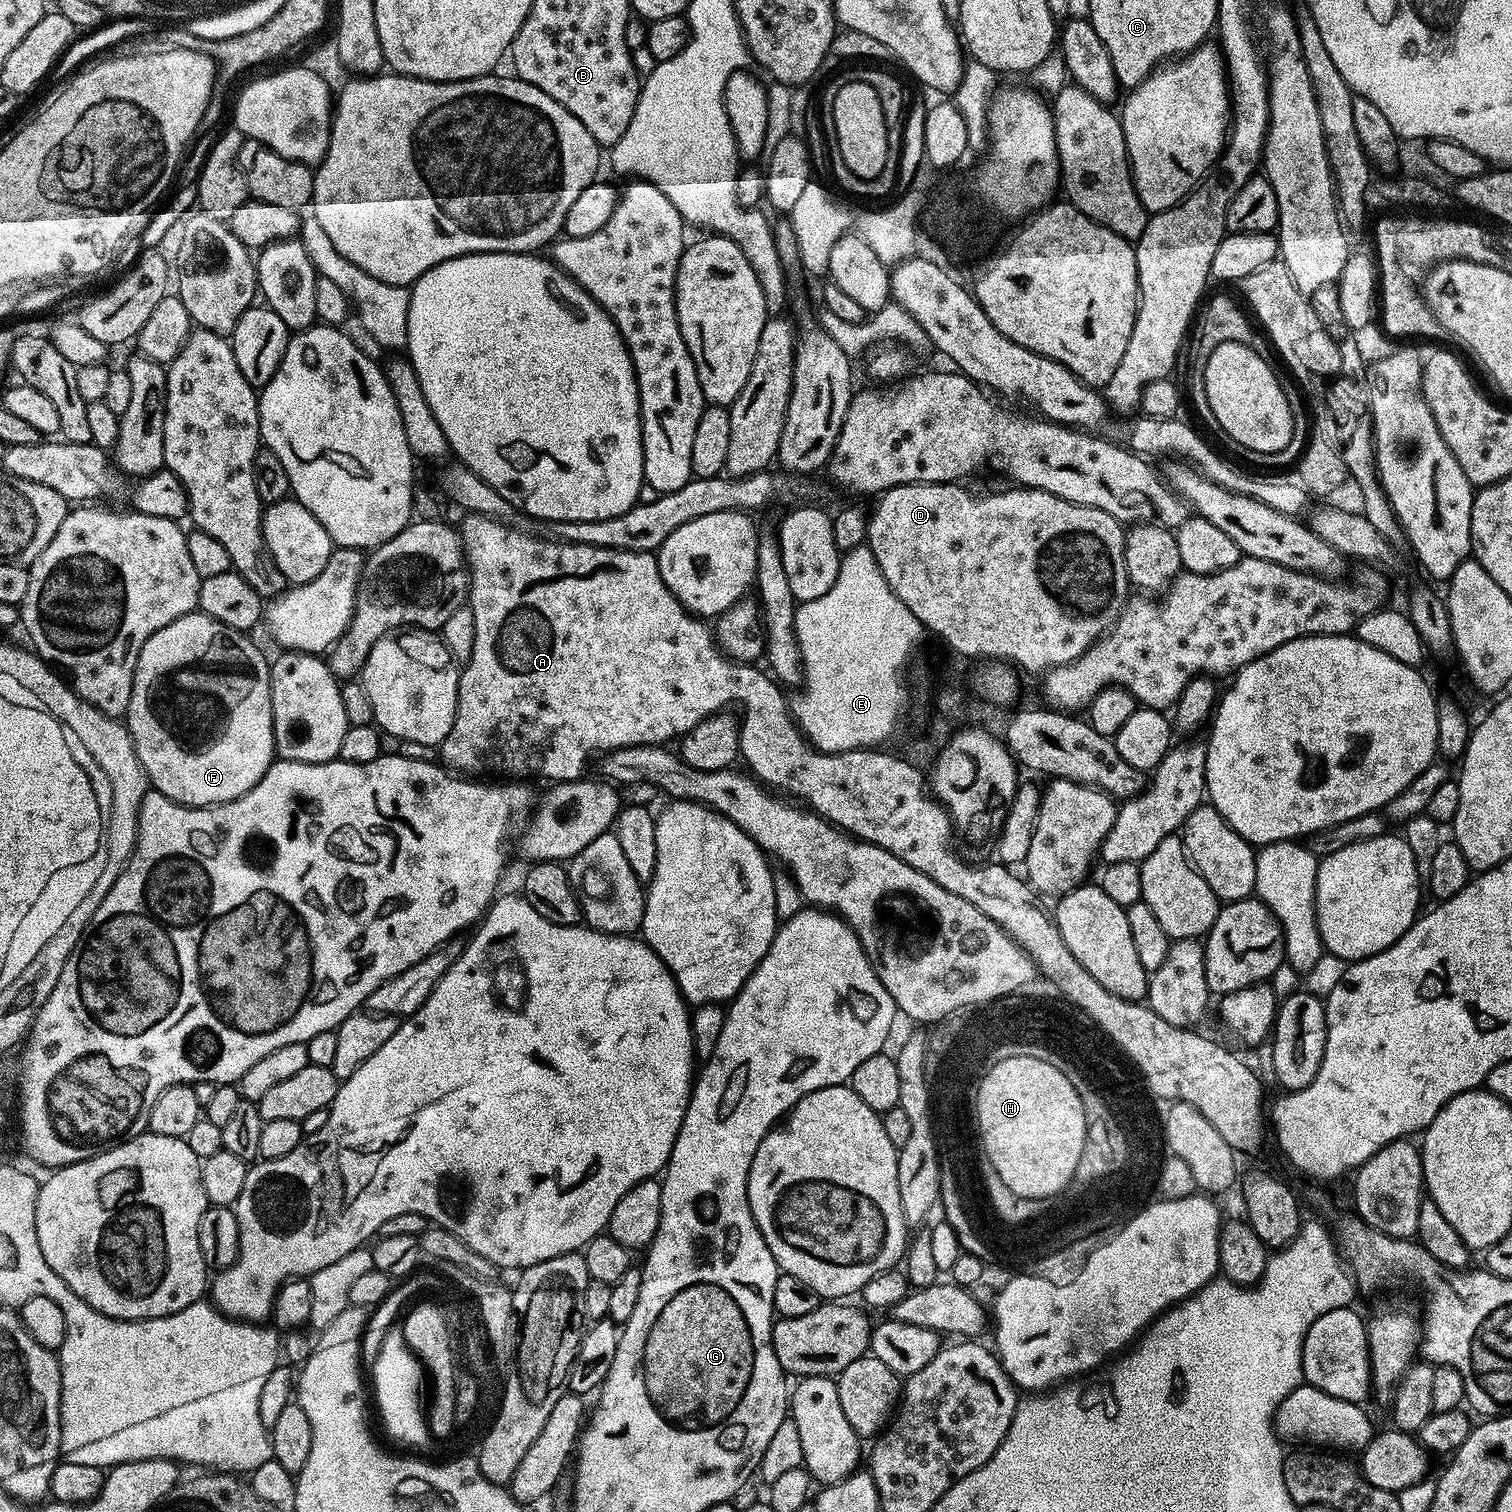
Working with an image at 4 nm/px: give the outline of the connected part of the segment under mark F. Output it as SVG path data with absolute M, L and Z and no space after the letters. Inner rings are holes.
M202 611L187 612L182 618L170 622L162 630L158 630L142 646L138 654L138 662L134 670L134 682L130 694L130 706L126 713L126 727L132 735L132 745L136 757L148 778L149 785L155 791L166 794L179 804L191 808L210 808L213 804L226 804L246 794L263 778L266 770L274 762L276 743L274 742L274 718L272 717L272 683L270 682L270 660L252 641L251 635L234 630Z

